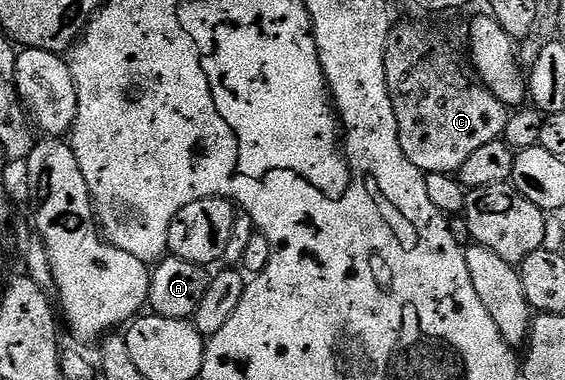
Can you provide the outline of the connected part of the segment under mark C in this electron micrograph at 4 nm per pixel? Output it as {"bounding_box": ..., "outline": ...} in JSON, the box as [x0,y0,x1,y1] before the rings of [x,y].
{"bounding_box":[384,22,508,175],"outline":[[[395,22],[386,38],[384,73],[392,109],[396,113],[400,149],[404,149],[404,157],[408,157],[408,161],[426,175],[454,175],[464,161],[476,153],[476,149],[502,139],[506,128],[508,108],[481,81],[468,73],[467,64],[463,63],[458,60],[458,51],[450,44],[449,37],[430,23]]]}

